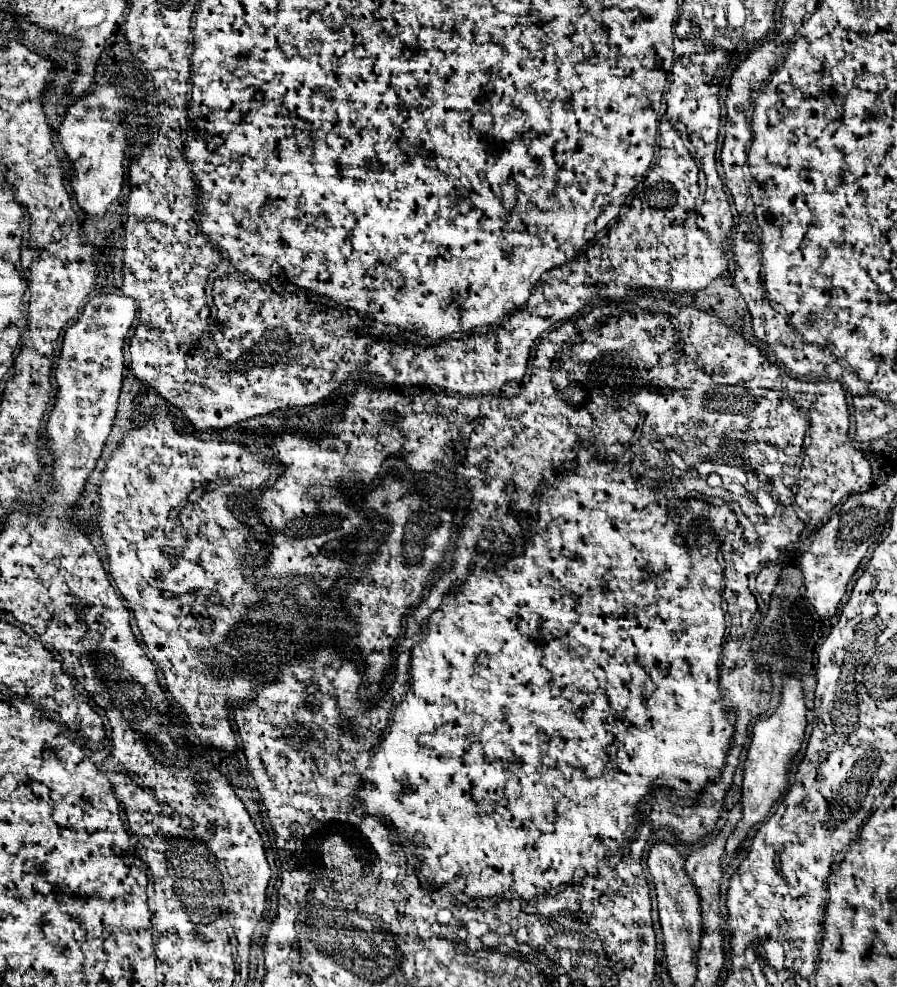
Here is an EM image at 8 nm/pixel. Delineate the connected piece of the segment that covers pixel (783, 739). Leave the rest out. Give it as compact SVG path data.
M786 678L782 688L782 702L776 708L776 712L768 718L760 718L754 724L750 746L746 752L744 762L744 782L742 782L742 820L736 824L736 828L730 832L726 842L726 856L738 850L740 842L748 836L750 828L766 818L776 798L780 798L786 792L788 786L788 764L800 750L802 738L806 728L806 704L800 680Z

